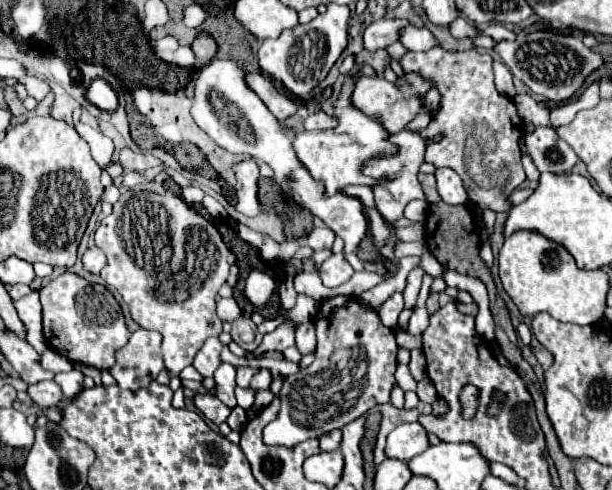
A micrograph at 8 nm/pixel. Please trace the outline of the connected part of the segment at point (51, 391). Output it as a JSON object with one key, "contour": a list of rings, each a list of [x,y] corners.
{"contour":[[[41,381],[29,387],[31,399],[41,407],[57,407],[63,399],[63,391],[55,381]]]}

